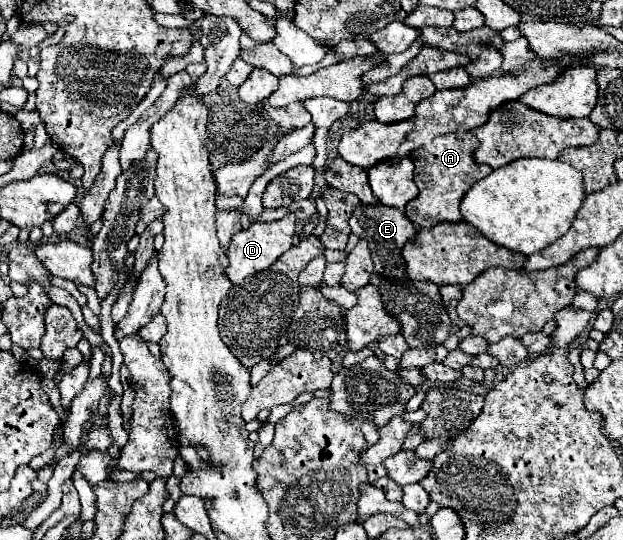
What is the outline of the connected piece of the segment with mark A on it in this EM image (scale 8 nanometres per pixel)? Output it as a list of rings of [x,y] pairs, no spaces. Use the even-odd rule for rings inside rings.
[[[462,131],[462,133],[448,133],[448,135],[440,135],[436,139],[434,145],[430,147],[422,147],[412,155],[412,161],[416,165],[416,175],[414,175],[414,183],[418,185],[420,193],[416,199],[412,199],[406,205],[406,217],[420,225],[420,227],[434,227],[440,221],[460,221],[460,199],[464,197],[464,193],[480,179],[484,179],[486,175],[492,173],[492,169],[488,165],[480,165],[474,161],[472,151],[476,149],[478,139],[474,137],[474,133],[470,131]]]

